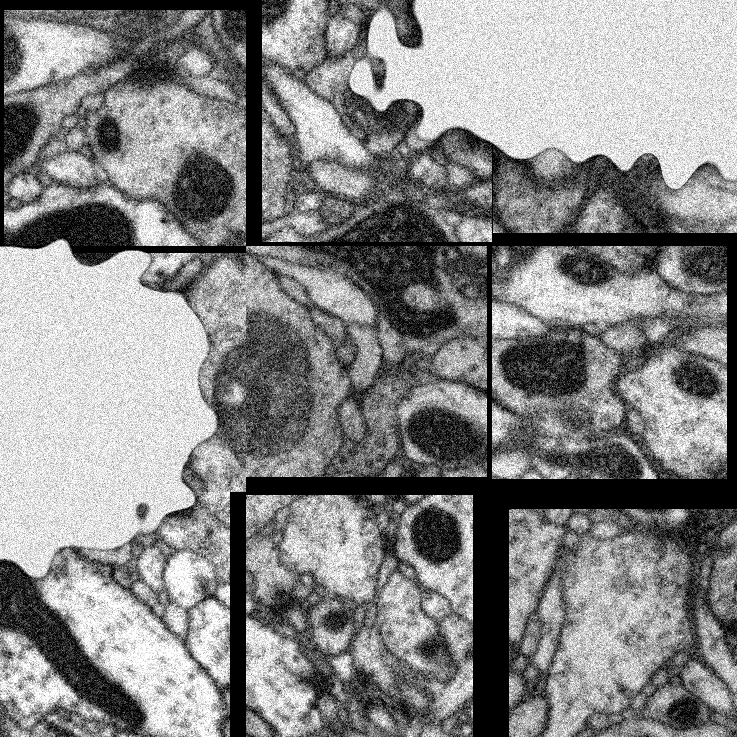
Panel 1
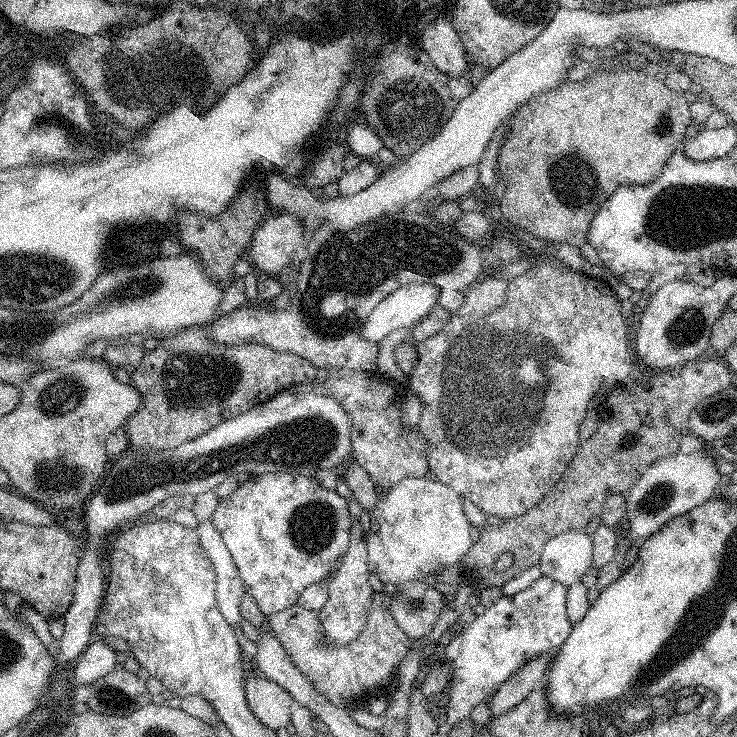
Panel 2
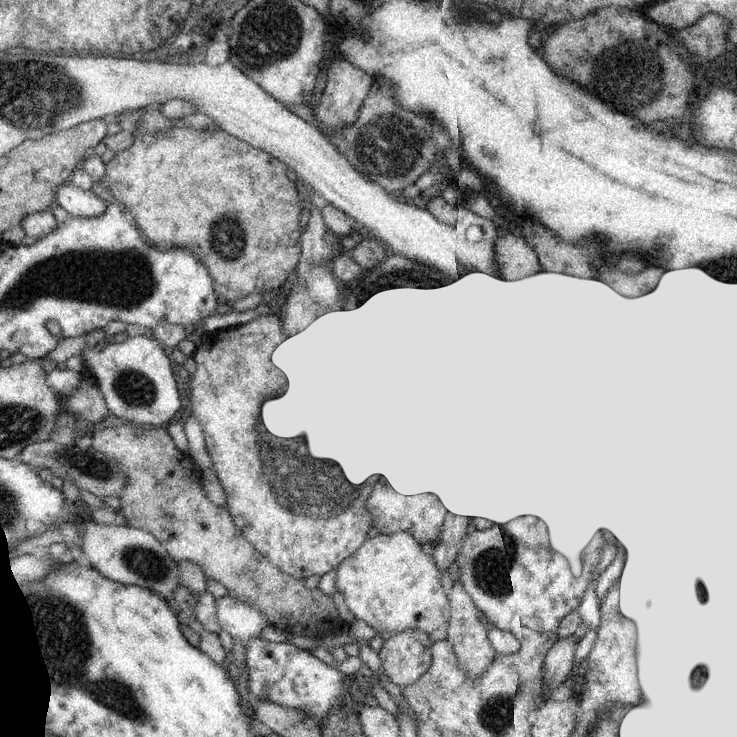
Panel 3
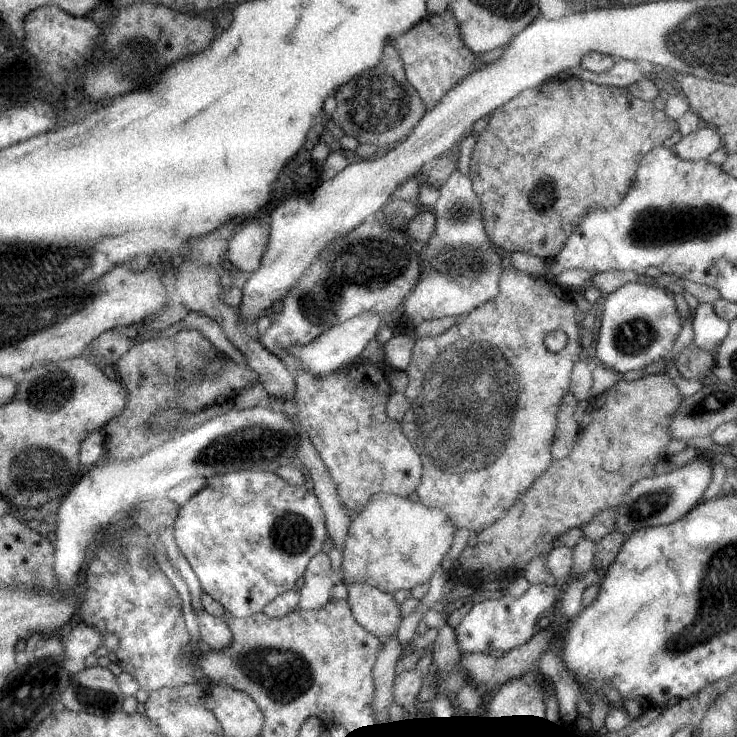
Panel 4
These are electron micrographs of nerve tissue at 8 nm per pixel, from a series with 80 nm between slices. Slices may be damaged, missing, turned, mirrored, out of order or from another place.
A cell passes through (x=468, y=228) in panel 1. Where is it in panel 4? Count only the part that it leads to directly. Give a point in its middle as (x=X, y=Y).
(x=245, y=251)

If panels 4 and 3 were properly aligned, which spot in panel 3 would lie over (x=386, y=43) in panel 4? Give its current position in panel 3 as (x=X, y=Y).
(x=379, y=85)

